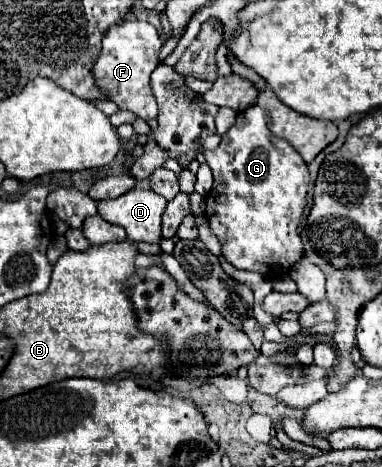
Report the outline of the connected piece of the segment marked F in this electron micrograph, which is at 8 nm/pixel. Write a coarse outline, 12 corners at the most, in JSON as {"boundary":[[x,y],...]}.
{"boundary":[[141,20],[103,38],[95,82],[121,110],[155,120],[151,72],[163,38]]}

